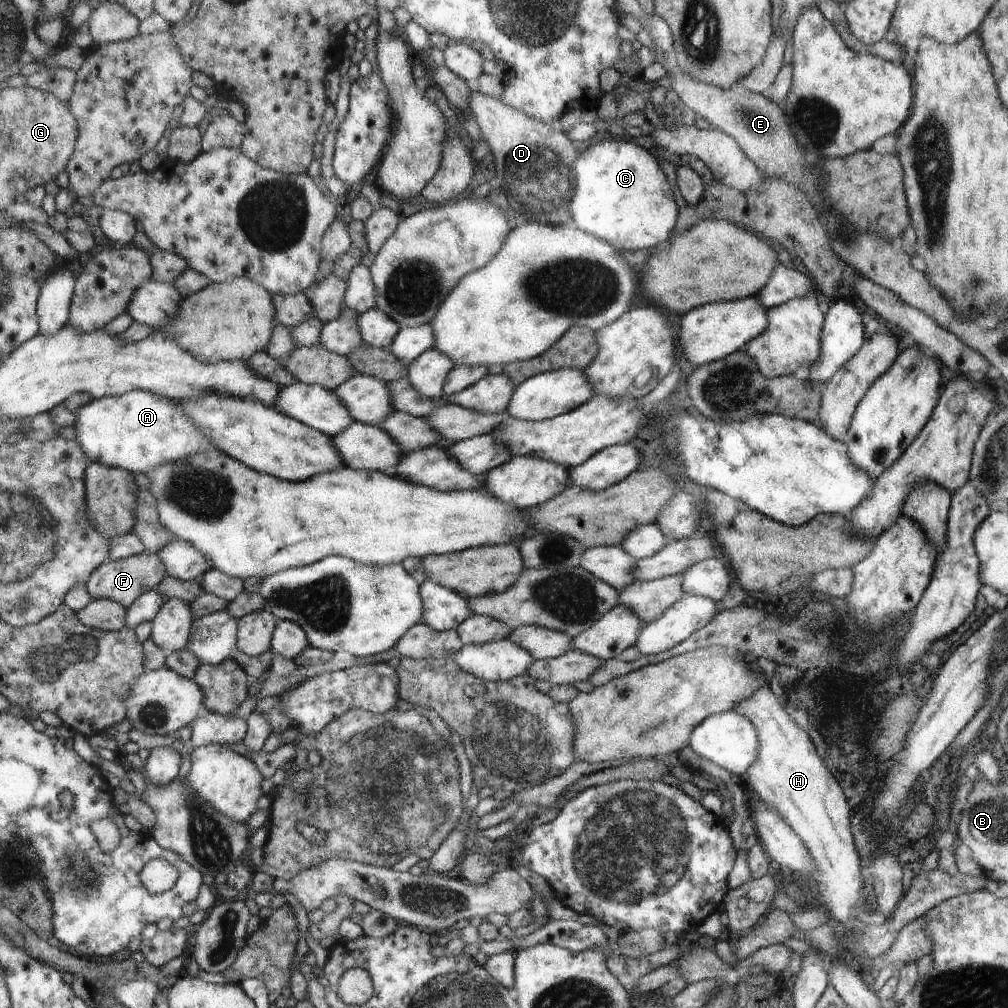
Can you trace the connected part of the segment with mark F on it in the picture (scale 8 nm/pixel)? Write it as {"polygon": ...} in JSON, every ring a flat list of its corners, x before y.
{"polygon":[[150,551,144,554,123,559,109,560,99,567,89,581,89,592,94,599,109,599,122,604,127,610,141,598,142,595,154,591,168,577,167,566,158,553]]}

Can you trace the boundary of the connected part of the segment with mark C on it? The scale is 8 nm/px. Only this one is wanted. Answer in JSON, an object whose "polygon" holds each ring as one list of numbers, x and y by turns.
{"polygon":[[631,139,604,140,584,150,576,160,576,177,570,224,581,232,612,240,620,252,654,248,670,236,678,220,672,188,656,158]]}

